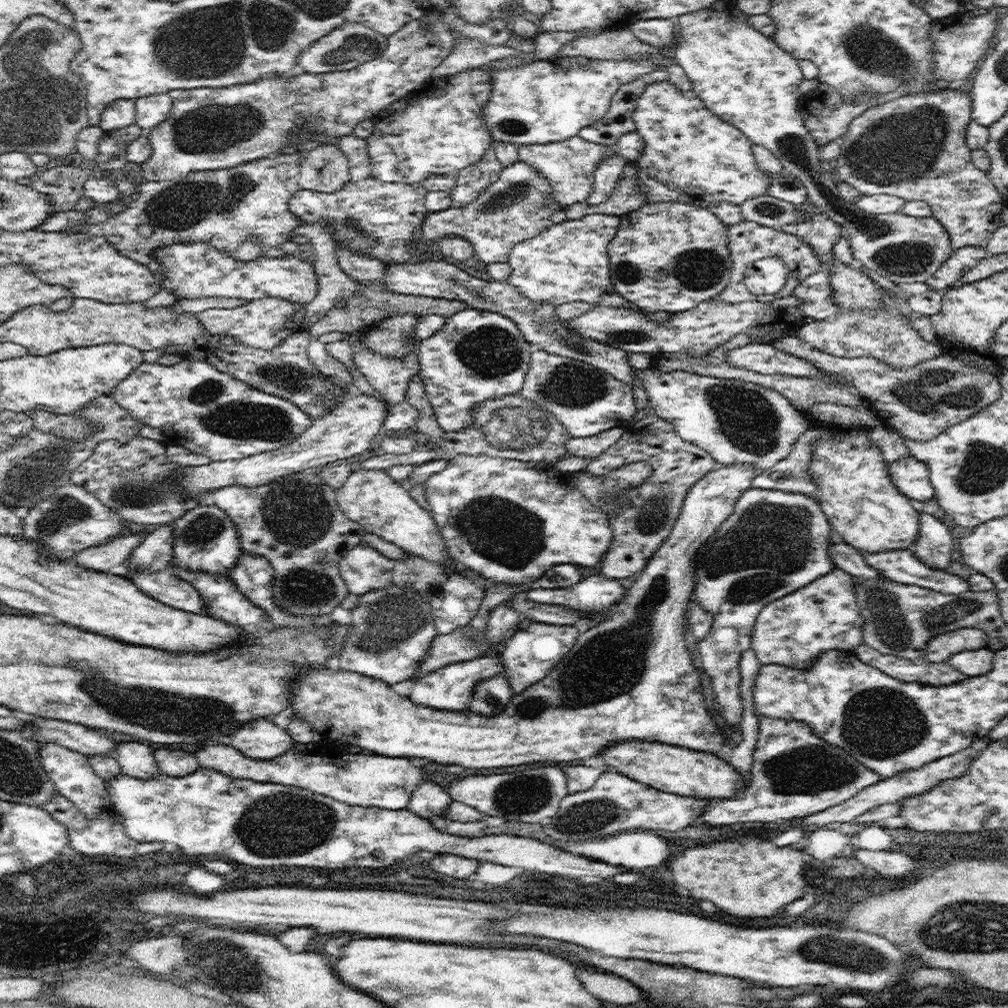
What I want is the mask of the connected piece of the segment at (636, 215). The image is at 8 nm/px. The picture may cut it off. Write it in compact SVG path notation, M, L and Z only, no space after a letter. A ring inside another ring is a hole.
M682 201L648 202L638 210L630 211L620 216L620 226L618 227L616 236L610 241L608 247L609 259L611 262L610 280L613 281L616 290L626 300L629 300L634 306L648 313L660 311L684 312L691 308L696 308L701 302L717 297L730 282L733 262L730 258L731 250L729 249L727 228L727 224L724 224L710 209L702 208L698 205L686 204Z

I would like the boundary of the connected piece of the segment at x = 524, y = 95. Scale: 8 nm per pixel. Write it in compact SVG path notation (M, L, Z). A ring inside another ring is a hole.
M662 54L638 62L564 56L494 70L490 76L491 93L482 116L494 143L508 142L520 146L569 140L582 128L605 118L614 93L623 84L650 74L656 65L668 68L675 63L674 57L668 60L662 58Z

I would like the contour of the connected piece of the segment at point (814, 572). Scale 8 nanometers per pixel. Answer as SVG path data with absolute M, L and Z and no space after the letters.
M750 488L737 500L734 513L699 550L693 600L702 606L702 609L710 612L713 623L708 635L700 641L698 652L702 660L702 670L710 676L716 702L721 708L720 714L728 724L739 725L743 717L739 664L744 651L751 648L758 614L773 600L808 586L813 580L828 574L835 566L829 555L830 546L830 523L815 497L780 490Z

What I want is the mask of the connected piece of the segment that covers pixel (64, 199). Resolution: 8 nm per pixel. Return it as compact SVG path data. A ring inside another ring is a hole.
M62 165L39 171L31 185L51 198L53 212L62 212L74 208L77 200L85 195L84 183L93 178L93 169Z

